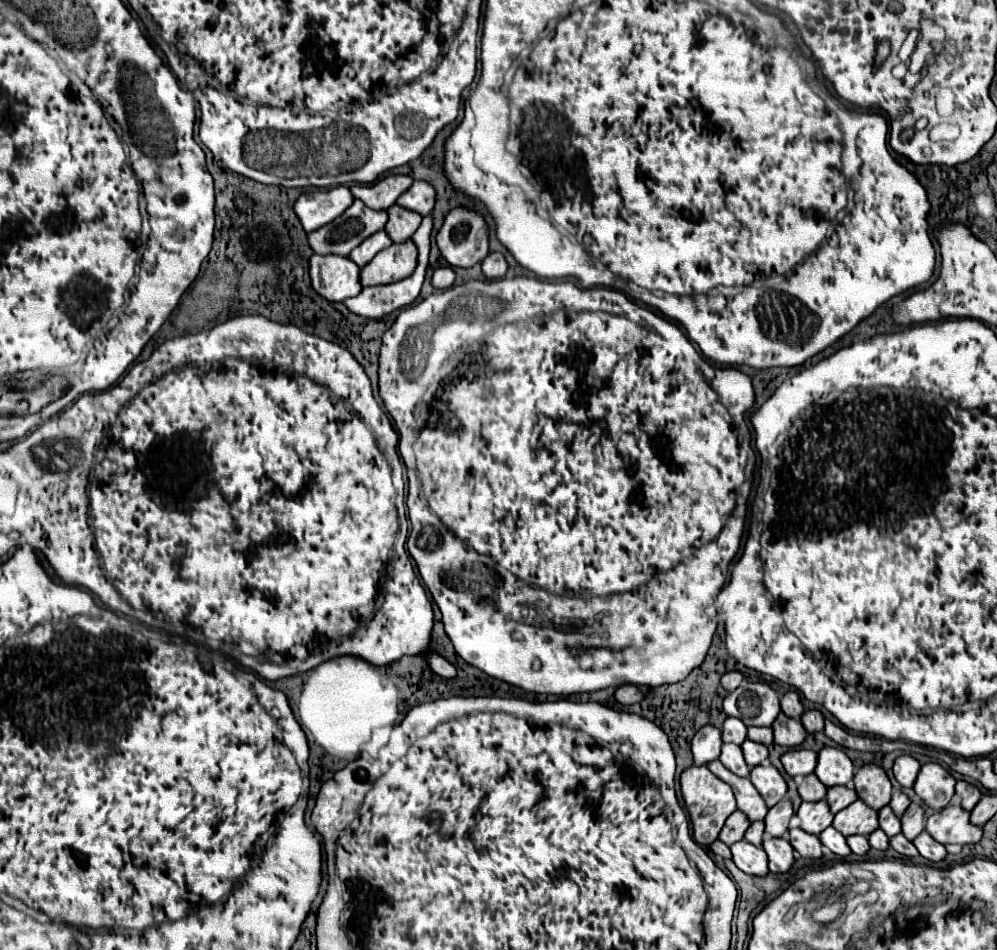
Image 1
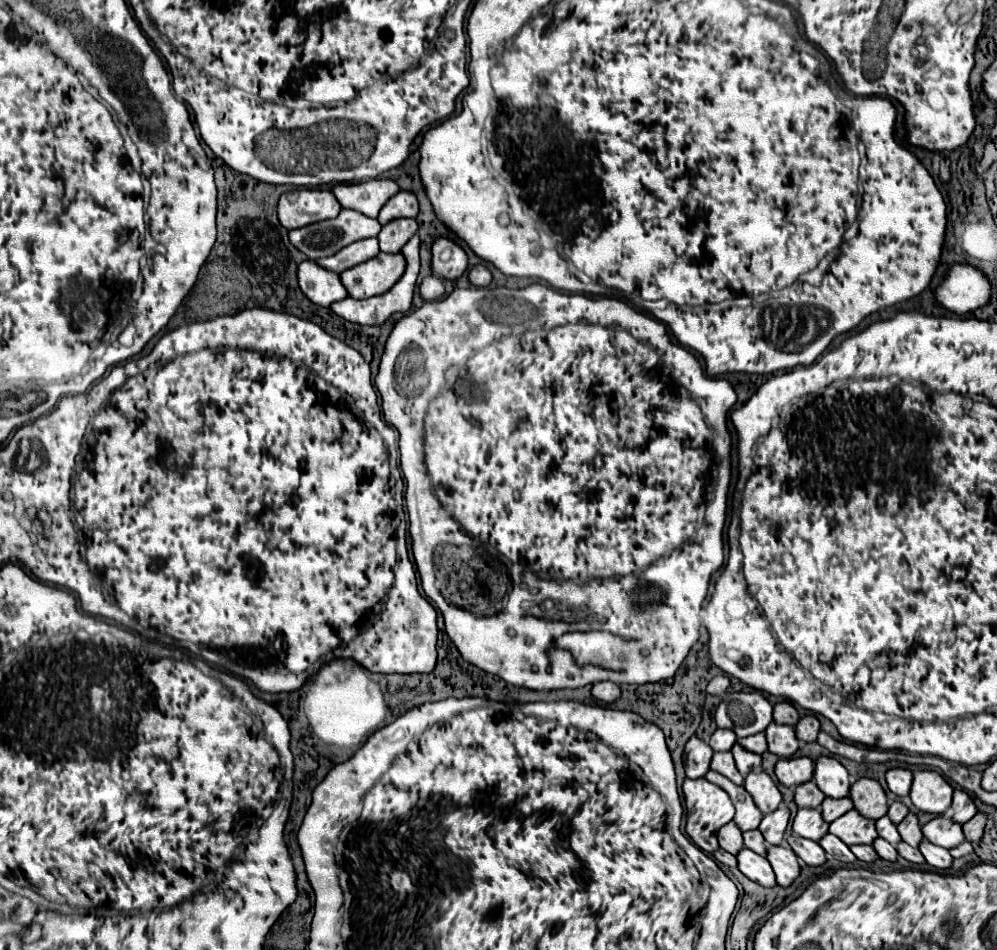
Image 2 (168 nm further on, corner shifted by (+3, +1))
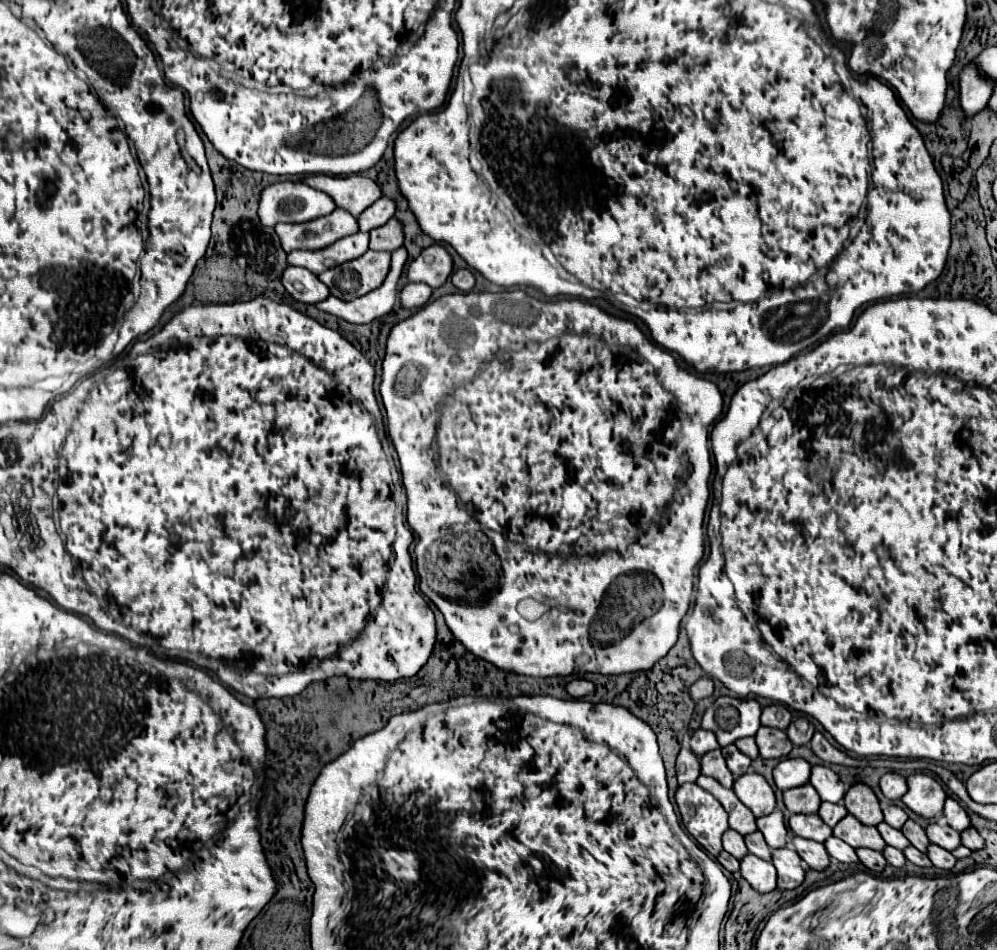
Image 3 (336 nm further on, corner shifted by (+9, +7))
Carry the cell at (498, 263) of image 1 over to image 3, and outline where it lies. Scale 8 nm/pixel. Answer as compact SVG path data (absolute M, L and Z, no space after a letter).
M457 270L457 272L453 274L451 282L453 282L453 286L455 286L457 290L461 290L461 292L471 292L471 288L475 286L475 278L473 278L473 274L471 274L469 270Z

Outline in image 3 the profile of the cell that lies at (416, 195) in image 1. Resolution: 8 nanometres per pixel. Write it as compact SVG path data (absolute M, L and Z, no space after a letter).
M381 196L377 202L373 202L367 210L363 210L357 216L359 232L371 232L377 226L383 226L391 216L395 214L395 202Z

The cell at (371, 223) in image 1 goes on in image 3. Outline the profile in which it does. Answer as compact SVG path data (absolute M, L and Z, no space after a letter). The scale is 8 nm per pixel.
M335 208L331 214L327 214L325 218L315 218L307 224L277 224L275 226L275 232L281 240L281 248L289 254L291 250L319 250L319 248L325 248L325 246L331 246L335 240L339 238L345 238L345 236L351 236L359 230L357 226L357 220L347 212L347 210L341 210L341 208Z

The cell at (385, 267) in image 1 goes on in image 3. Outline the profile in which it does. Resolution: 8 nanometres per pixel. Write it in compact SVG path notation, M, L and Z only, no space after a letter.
M367 250L361 258L349 260L319 274L319 280L327 284L331 296L341 300L355 300L383 284L389 272L389 262L389 252Z

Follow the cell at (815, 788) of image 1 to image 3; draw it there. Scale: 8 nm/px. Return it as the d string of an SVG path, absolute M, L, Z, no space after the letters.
M811 784L791 788L783 794L783 798L785 798L785 806L791 814L817 814L817 810L821 806L821 798Z

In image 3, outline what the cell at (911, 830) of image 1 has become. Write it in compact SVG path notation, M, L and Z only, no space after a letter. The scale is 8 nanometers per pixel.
M907 820L901 832L905 834L905 838L907 838L907 840L909 840L909 842L911 842L911 844L917 848L917 850L921 850L921 852L927 852L929 838L927 838L925 830L923 830L919 824L915 824L913 820Z

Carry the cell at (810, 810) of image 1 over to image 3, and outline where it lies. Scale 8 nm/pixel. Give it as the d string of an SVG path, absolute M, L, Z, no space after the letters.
M793 814L789 818L789 828L793 830L795 836L807 838L807 840L815 840L815 842L825 842L833 830L817 816L817 814Z

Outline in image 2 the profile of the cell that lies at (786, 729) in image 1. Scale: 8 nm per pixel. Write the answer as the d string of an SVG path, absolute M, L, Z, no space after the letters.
M771 722L765 730L767 734L767 744L769 744L769 752L781 756L781 758L789 758L797 752L799 740L795 736L795 728L793 726L781 726L777 722Z

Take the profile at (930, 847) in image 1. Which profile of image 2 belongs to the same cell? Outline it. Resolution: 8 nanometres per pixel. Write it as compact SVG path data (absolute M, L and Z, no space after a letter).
M923 840L923 842L919 844L919 850L921 850L921 854L925 856L927 864L933 866L933 868L937 868L937 870L947 870L947 868L951 866L951 862L953 862L953 858L951 858L951 854L949 854L947 848L935 846L935 844L931 844L929 840Z

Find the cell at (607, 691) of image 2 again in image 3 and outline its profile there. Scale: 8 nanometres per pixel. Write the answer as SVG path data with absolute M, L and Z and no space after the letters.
M571 680L565 688L567 688L569 696L573 696L573 698L583 698L583 696L589 696L595 692L593 682L589 682L589 680Z

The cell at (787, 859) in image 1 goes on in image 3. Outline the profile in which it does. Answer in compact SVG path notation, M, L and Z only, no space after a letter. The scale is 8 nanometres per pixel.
M789 848L773 850L773 866L777 868L777 874L779 874L779 880L777 880L779 890L793 890L801 886L805 878L805 870L795 850L789 850Z

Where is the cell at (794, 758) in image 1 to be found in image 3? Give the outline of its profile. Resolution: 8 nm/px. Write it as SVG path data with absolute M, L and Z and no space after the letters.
M785 758L781 760L775 770L773 770L773 778L779 790L789 790L789 788L797 788L797 786L805 786L809 782L809 772L811 766L807 760L803 758Z

